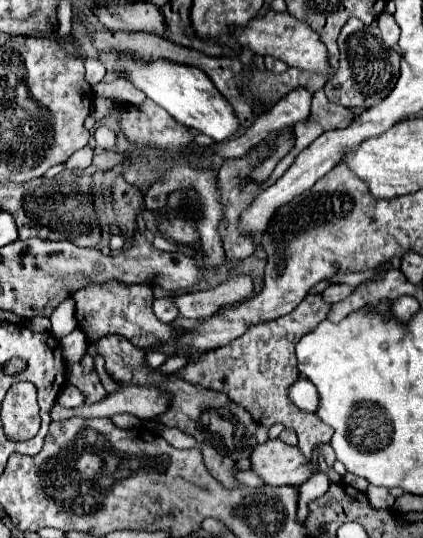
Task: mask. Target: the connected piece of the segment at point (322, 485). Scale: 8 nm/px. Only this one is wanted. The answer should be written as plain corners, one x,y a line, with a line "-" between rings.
317,472
313,478
299,488
297,517
300,522
305,522
306,520
309,513
309,502
324,495
330,484
331,480
326,473

